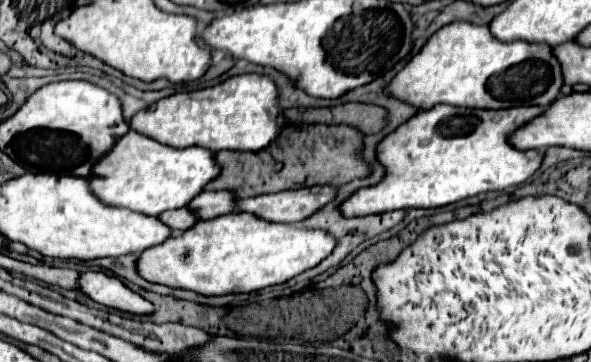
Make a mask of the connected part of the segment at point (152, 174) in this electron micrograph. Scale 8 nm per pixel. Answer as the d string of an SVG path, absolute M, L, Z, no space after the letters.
M135 130L121 136L115 148L95 164L95 172L89 176L91 192L105 200L107 206L129 208L145 216L159 216L165 210L187 206L207 182L219 174L213 152L207 148L171 148L163 146Z

